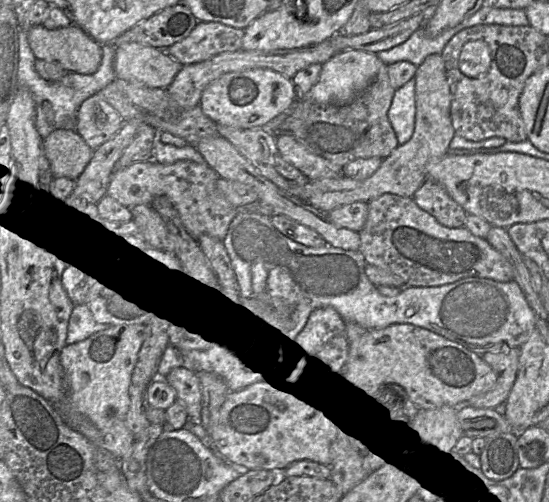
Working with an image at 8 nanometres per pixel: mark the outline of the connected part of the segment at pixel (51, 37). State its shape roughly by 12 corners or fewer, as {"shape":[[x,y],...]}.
{"shape":[[73,23],[32,26],[36,59],[68,73],[93,74],[101,45]]}

